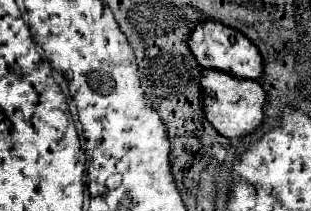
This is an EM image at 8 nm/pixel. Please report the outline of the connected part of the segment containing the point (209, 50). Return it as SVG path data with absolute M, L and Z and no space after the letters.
M219 21L197 23L195 29L189 33L187 45L201 67L219 69L219 71L225 71L229 75L243 77L243 79L259 79L259 75L263 73L263 59L259 55L259 49L241 31L227 27Z

